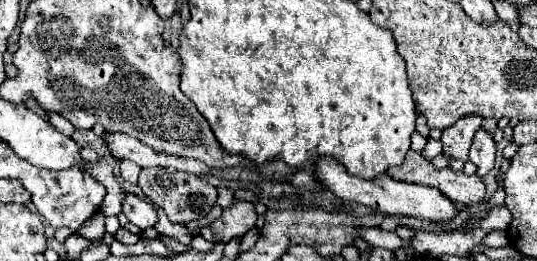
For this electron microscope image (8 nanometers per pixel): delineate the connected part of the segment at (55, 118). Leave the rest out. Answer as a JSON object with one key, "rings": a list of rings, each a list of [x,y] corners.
{"rings":[[[55,112],[49,114],[49,122],[51,122],[51,126],[55,126],[55,128],[57,128],[61,134],[65,134],[65,136],[73,136],[73,132],[75,132],[73,124],[69,124],[63,116],[59,116],[59,114],[55,114]]]}

